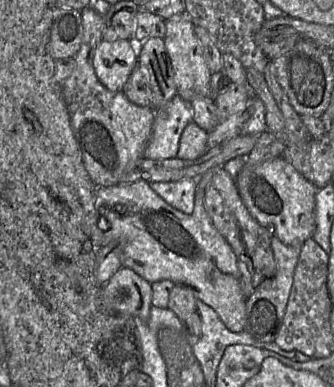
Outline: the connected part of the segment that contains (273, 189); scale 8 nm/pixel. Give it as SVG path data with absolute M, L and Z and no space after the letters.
M282 157L257 165L242 165L234 178L238 193L250 214L270 228L282 243L304 243L315 230L315 196L318 188Z

